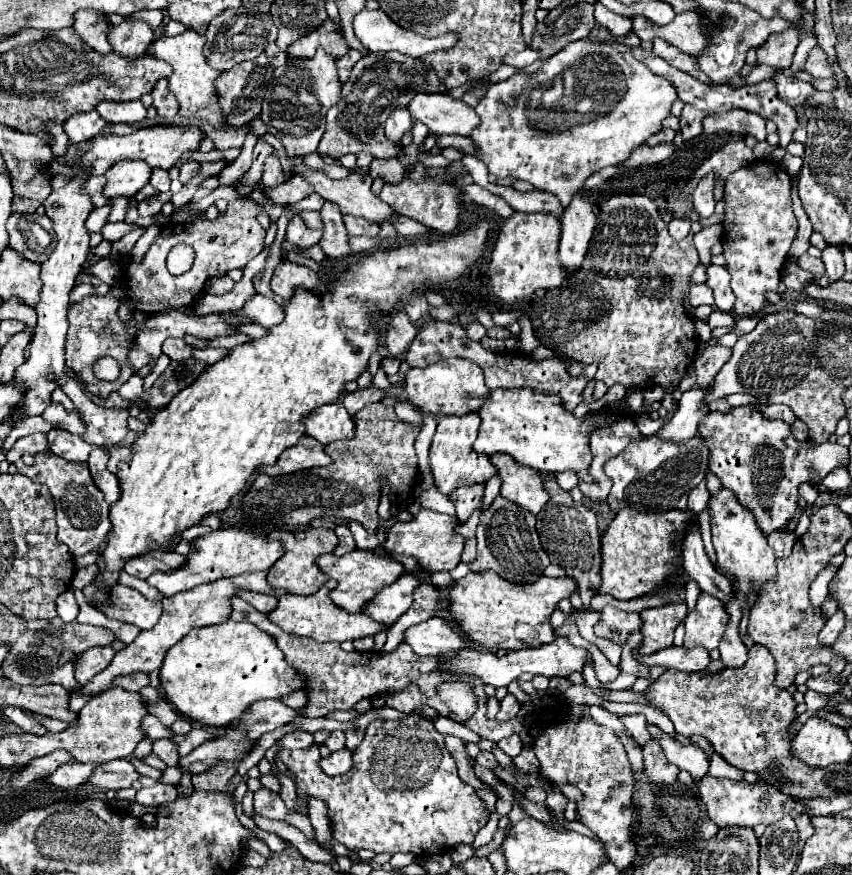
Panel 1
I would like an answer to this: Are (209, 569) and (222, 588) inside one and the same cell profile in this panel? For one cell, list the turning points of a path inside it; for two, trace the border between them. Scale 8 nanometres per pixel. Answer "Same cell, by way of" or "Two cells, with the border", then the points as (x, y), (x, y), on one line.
Two cells, with the border (178, 593), (189, 591), (189, 589), (193, 589), (197, 585), (212, 583), (217, 579), (236, 577), (237, 575), (258, 571)

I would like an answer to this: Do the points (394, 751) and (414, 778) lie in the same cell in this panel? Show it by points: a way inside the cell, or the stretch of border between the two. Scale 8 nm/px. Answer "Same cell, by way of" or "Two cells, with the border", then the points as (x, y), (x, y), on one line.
Same cell, by way of (405, 765)

